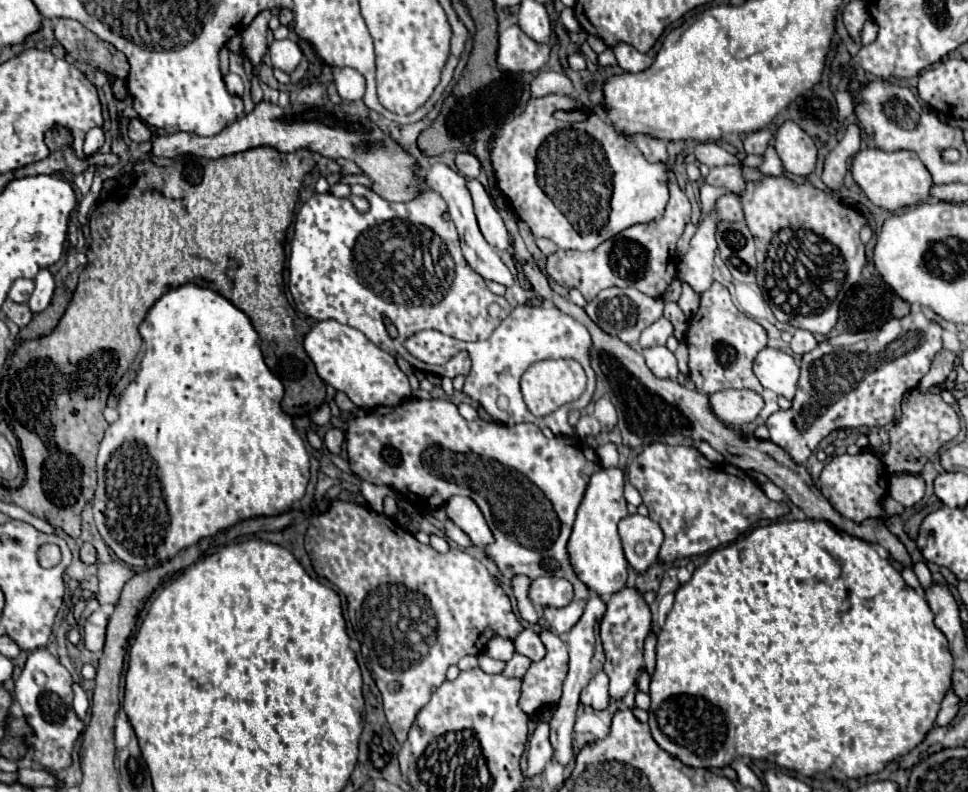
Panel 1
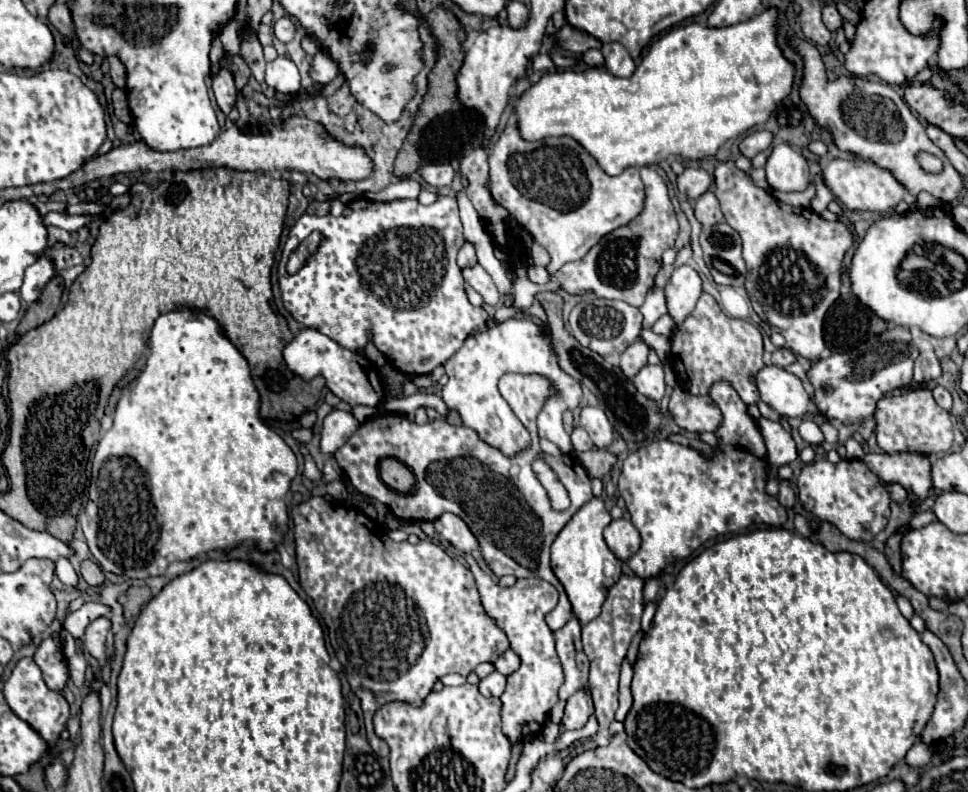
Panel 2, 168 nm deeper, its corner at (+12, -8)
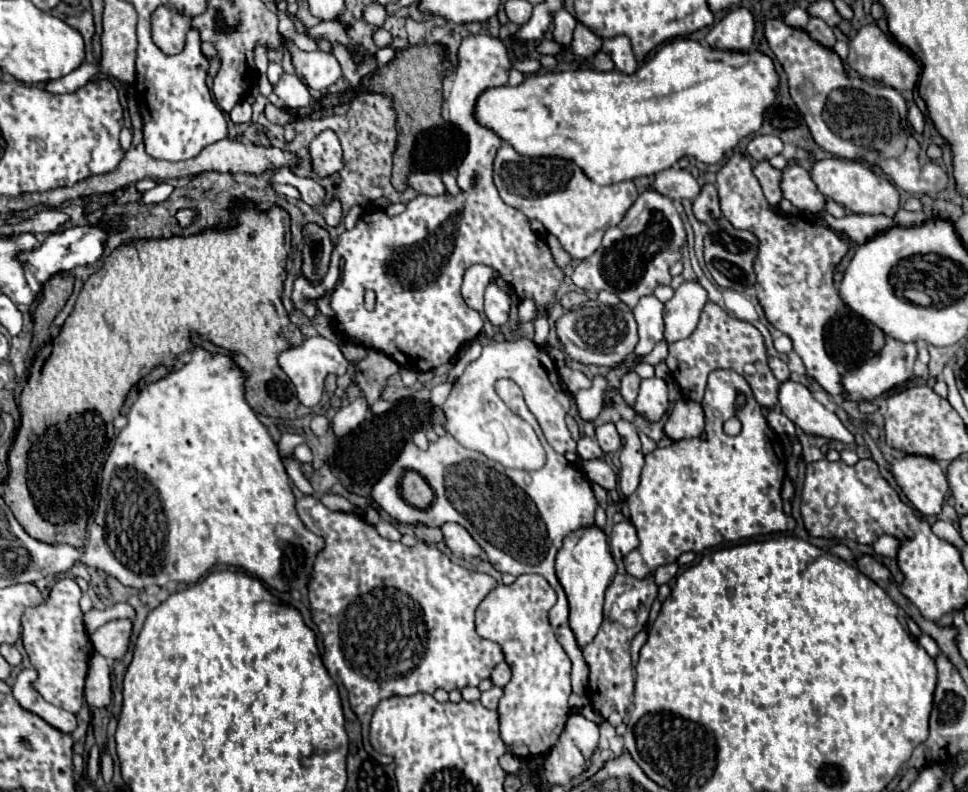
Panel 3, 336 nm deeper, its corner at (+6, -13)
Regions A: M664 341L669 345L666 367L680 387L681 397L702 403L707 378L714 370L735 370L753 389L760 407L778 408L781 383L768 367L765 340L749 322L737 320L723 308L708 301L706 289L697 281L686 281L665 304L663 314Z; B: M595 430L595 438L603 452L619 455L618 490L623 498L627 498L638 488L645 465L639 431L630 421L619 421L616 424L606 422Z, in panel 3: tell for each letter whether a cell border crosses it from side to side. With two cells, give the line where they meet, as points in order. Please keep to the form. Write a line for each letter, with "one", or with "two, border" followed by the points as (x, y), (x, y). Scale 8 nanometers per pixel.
A: two, border (707, 300), (699, 313), (695, 328), (686, 337), (677, 339), (669, 345)
B: two, border (615, 424), (615, 429), (622, 439), (622, 445), (618, 452)

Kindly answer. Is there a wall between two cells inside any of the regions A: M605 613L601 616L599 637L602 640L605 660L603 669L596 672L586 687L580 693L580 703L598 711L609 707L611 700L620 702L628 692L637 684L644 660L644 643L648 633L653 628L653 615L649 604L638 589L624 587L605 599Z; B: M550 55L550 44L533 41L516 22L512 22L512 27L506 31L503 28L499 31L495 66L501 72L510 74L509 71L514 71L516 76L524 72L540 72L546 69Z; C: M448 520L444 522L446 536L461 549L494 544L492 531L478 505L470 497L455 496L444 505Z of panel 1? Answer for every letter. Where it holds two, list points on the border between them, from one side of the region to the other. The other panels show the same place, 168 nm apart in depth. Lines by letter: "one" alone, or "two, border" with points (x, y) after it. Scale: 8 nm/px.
A: two, border (604, 670), (603, 673), (608, 680), (608, 695), (611, 699)
B: one
C: two, border (448, 519), (462, 531), (474, 544)

